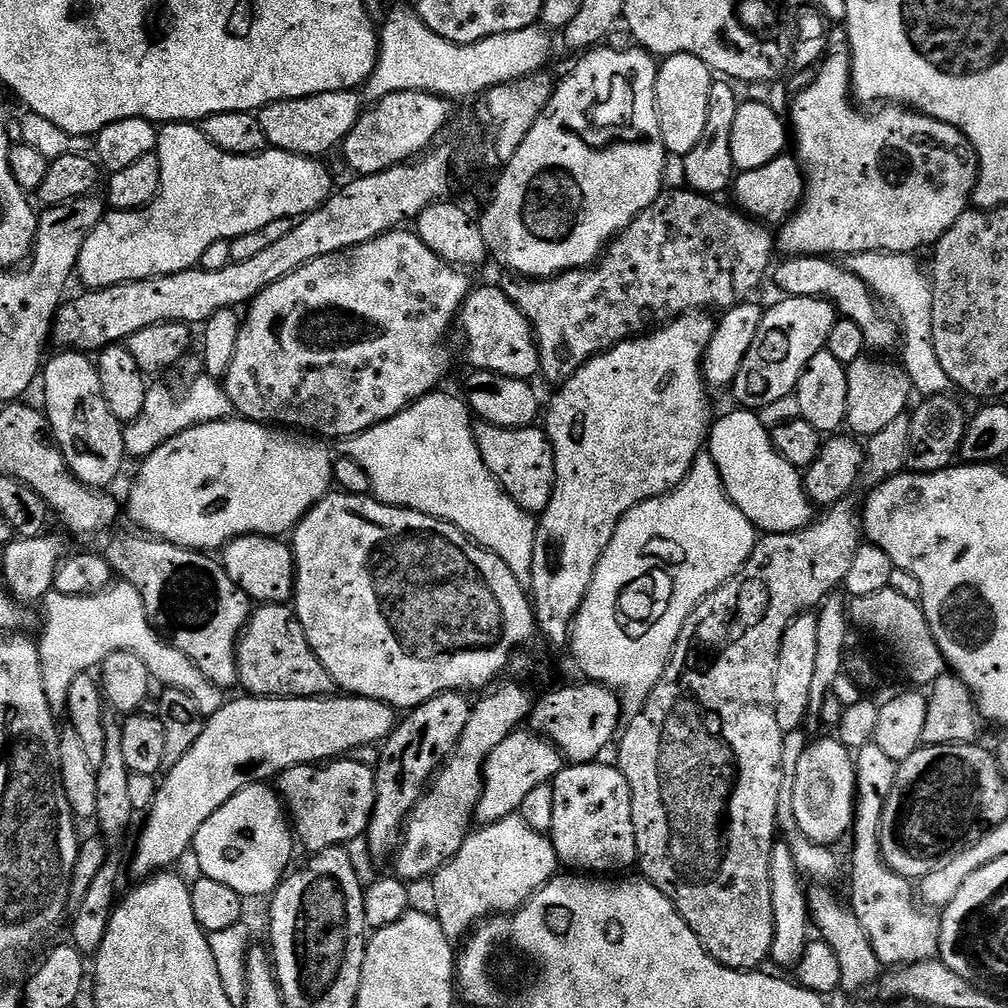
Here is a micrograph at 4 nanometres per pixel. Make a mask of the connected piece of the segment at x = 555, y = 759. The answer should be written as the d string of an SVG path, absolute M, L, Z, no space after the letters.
M531 730L510 733L501 744L494 746L488 761L484 763L484 793L480 795L476 807L475 823L483 826L517 815L530 790L551 782L565 766L566 761L560 749L552 741Z

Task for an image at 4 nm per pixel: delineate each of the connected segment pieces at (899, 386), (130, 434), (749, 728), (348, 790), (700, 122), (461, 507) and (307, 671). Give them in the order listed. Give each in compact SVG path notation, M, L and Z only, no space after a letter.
M865 354L859 356L854 363L847 365L846 424L849 429L852 427L851 431L860 438L878 434L878 430L883 430L890 422L894 422L894 418L905 415L909 411L908 399L914 396L912 379L908 377L908 371L899 363L887 364L884 360L887 359L873 358Z
M199 374L188 384L185 392L176 393L174 389L160 384L149 387L146 403L142 406L142 414L134 418L124 429L124 451L129 457L143 458L154 454L162 442L182 434L182 430L190 430L199 424L226 420L233 415L234 409L230 398L224 393L221 381L213 380L207 374Z
M849 498L839 500L837 504L831 505L827 509L828 512L824 517L813 519L802 530L797 532L773 532L765 535L763 538L757 539L756 549L750 554L750 558L742 566L742 570L734 578L730 578L718 590L714 590L708 597L698 605L690 614L690 618L686 618L686 622L682 626L682 634L676 643L676 649L672 652L670 662L666 666L666 670L662 674L662 678L658 682L658 686L654 686L654 690L649 694L648 700L644 703L644 709L636 716L631 717L627 721L626 727L623 729L622 735L619 737L620 744L620 760L618 759L618 767L620 773L626 778L626 782L630 782L630 792L632 794L632 805L634 806L634 830L636 831L636 841L638 842L638 868L643 879L649 880L658 890L662 890L662 894L666 894L668 901L676 908L676 912L683 920L688 923L690 930L694 930L694 934L702 942L702 946L719 962L723 968L736 968L739 972L750 972L761 967L763 960L767 961L772 954L772 943L774 942L774 902L772 901L772 883L770 882L770 858L772 857L772 847L778 843L778 829L776 819L778 818L778 796L786 790L786 780L784 784L784 773L786 768L782 765L782 750L785 732L778 726L778 718L774 714L774 678L778 670L778 654L780 653L780 643L786 634L786 630L790 626L790 622L795 620L797 616L807 613L809 610L819 609L820 605L833 595L843 585L846 574L850 574L850 565L854 563L854 554L858 554L862 543L862 516L858 511L858 504L855 499Z
M337 758L329 760L327 762L321 762L319 764L299 764L293 768L287 768L284 772L280 773L278 777L278 791L284 801L284 807L287 815L290 817L291 827L294 829L294 836L297 841L300 840L309 848L309 853L315 854L326 850L327 848L339 848L341 846L351 845L351 840L356 840L367 833L368 827L370 826L370 818L374 814L374 798L376 797L376 774L371 767L368 768L364 764L359 764L358 761L352 760L356 758Z
M674 54L663 57L656 69L656 109L665 153L672 155L673 152L677 158L683 158L698 146L698 138L702 138L702 130L706 130L706 109L713 79L712 69L696 56Z
M445 390L428 393L412 405L374 426L370 430L349 436L343 441L344 452L364 471L368 479L371 495L395 508L409 508L415 512L425 512L439 520L453 524L458 530L466 533L472 541L487 548L522 582L532 578L532 547L536 537L537 517L525 508L520 508L514 498L504 492L502 485L486 470L486 462L482 462L482 454L478 454L474 416L467 403Z
M260 604L253 611L236 645L236 661L239 687L249 696L326 696L334 688L326 666L314 654L306 630L298 622L295 607L288 604Z

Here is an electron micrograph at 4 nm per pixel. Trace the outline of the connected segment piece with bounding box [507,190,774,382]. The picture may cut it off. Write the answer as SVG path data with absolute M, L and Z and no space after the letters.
M683 190L684 192L668 192L661 191L660 196L646 210L642 210L642 214L638 214L638 218L634 218L634 222L630 222L630 226L625 232L620 233L607 248L604 249L599 260L594 266L587 268L571 268L569 272L561 272L559 276L549 276L547 278L516 278L512 284L512 288L507 289L508 297L524 314L532 324L532 331L536 334L536 344L540 348L540 376L543 379L556 380L555 382L563 382L571 378L580 367L583 366L591 356L597 356L600 352L612 348L615 344L621 344L623 340L631 340L639 337L641 334L647 333L649 330L655 329L657 326L663 326L669 320L675 320L679 316L685 316L688 313L699 313L701 310L712 310L708 308L720 308L719 310L727 310L733 308L736 304L745 303L749 299L748 296L760 283L764 280L764 275L769 275L770 269L773 267L772 248L774 252L774 236L772 236L767 227L763 223L757 222L751 216L744 215L743 212L735 207L727 208L724 204L719 204L719 199L711 196L702 196L698 192L691 190Z

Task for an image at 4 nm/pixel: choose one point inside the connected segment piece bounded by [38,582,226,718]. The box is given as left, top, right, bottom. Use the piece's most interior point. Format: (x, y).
(80, 632)

